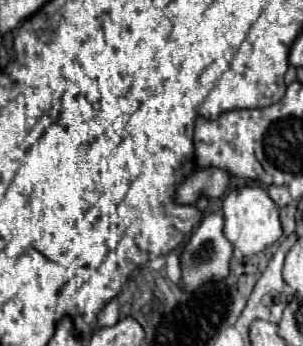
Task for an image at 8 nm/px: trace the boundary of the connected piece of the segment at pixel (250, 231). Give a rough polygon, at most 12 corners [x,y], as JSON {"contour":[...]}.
{"contour":[[258,185],[230,191],[224,235],[244,257],[282,235],[278,207]]}

